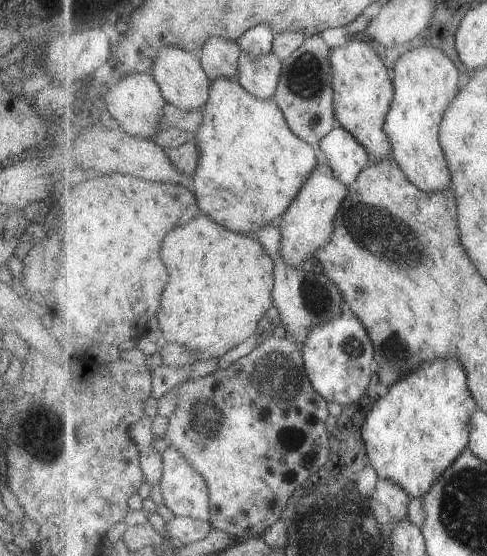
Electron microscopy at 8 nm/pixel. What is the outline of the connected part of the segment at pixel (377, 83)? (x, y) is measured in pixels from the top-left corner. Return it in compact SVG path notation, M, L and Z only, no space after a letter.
M347 37L346 43L331 49L335 113L339 125L346 128L369 151L370 163L392 159L393 145L385 130L387 116L394 99L393 72L372 49L372 40L358 41Z

